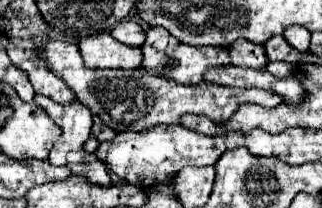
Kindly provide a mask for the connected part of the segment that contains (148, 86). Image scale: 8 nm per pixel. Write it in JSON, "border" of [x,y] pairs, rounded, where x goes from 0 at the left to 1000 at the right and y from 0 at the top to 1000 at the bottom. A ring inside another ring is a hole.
{"border":[[[149,197],[137,236],[124,236],[130,284],[149,322],[180,351],[211,418],[230,438],[236,476],[267,505],[292,553],[342,601],[360,639],[373,630],[447,630],[491,591],[559,591],[559,563],[578,543],[609,543],[689,591],[727,553],[733,514],[752,495],[801,495],[814,514],[857,514],[882,476],[851,438],[820,428],[733,428],[696,418],[646,389],[621,389],[615,409],[565,409],[528,380],[509,380],[484,351],[466,351],[441,322],[429,332],[273,332],[248,274],[248,245],[224,207]]]}

